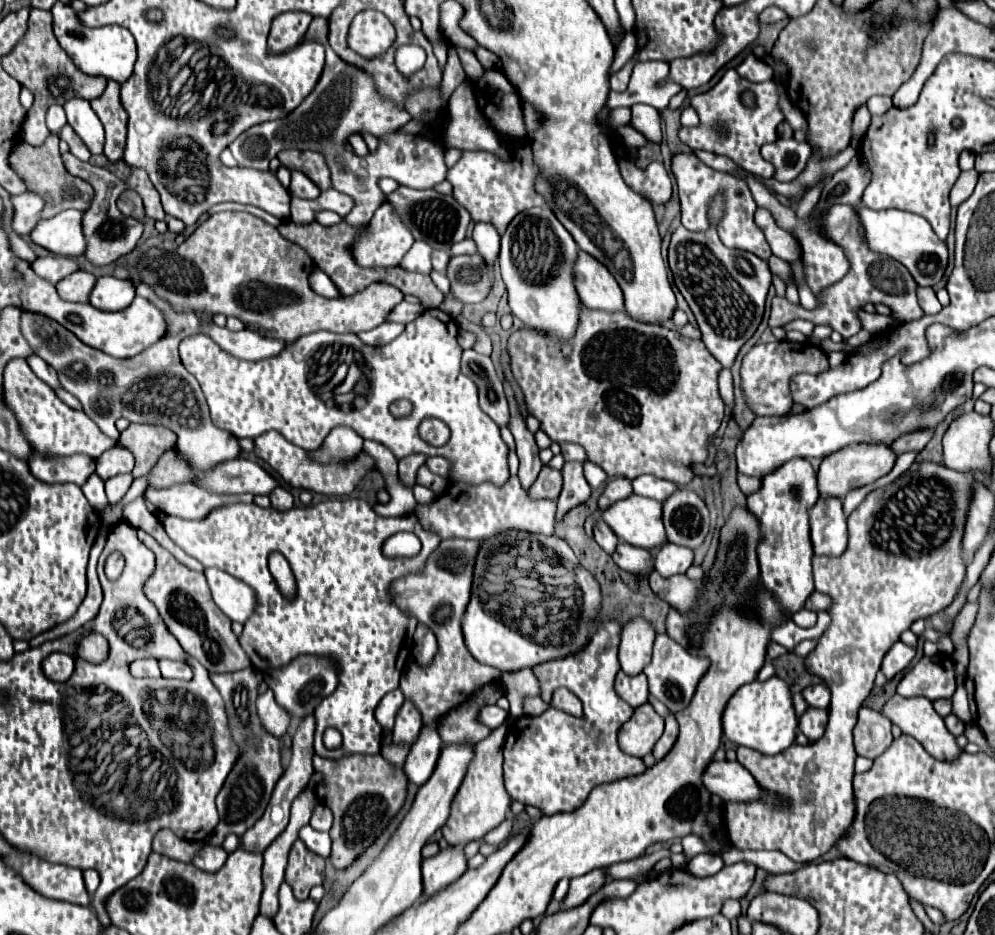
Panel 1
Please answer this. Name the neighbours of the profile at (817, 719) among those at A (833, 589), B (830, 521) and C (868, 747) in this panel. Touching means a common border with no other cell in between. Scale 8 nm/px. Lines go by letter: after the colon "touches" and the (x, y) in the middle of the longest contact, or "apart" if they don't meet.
A: touches (825, 729)
B: apart
C: apart

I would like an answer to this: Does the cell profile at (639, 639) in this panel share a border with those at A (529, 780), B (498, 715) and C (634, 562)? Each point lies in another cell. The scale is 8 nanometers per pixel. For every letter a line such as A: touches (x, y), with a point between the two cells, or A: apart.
A: touches (618, 646)
B: apart
C: apart

